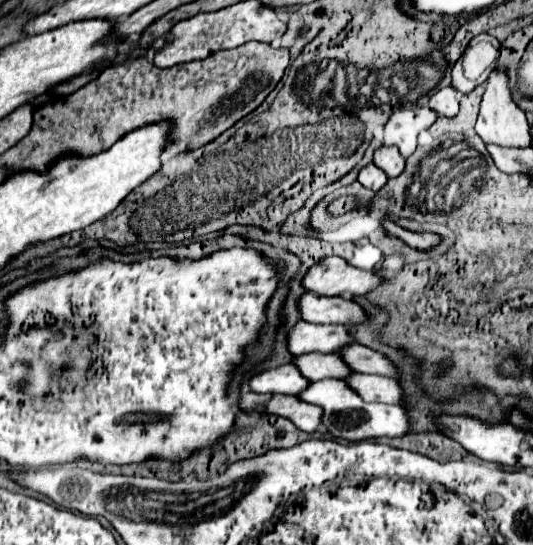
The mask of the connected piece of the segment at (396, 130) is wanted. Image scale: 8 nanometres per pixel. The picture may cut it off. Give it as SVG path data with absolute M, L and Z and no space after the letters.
M429 107L415 109L399 109L391 115L385 125L385 141L383 145L397 145L403 157L409 157L417 147L417 135L431 127L437 119Z

